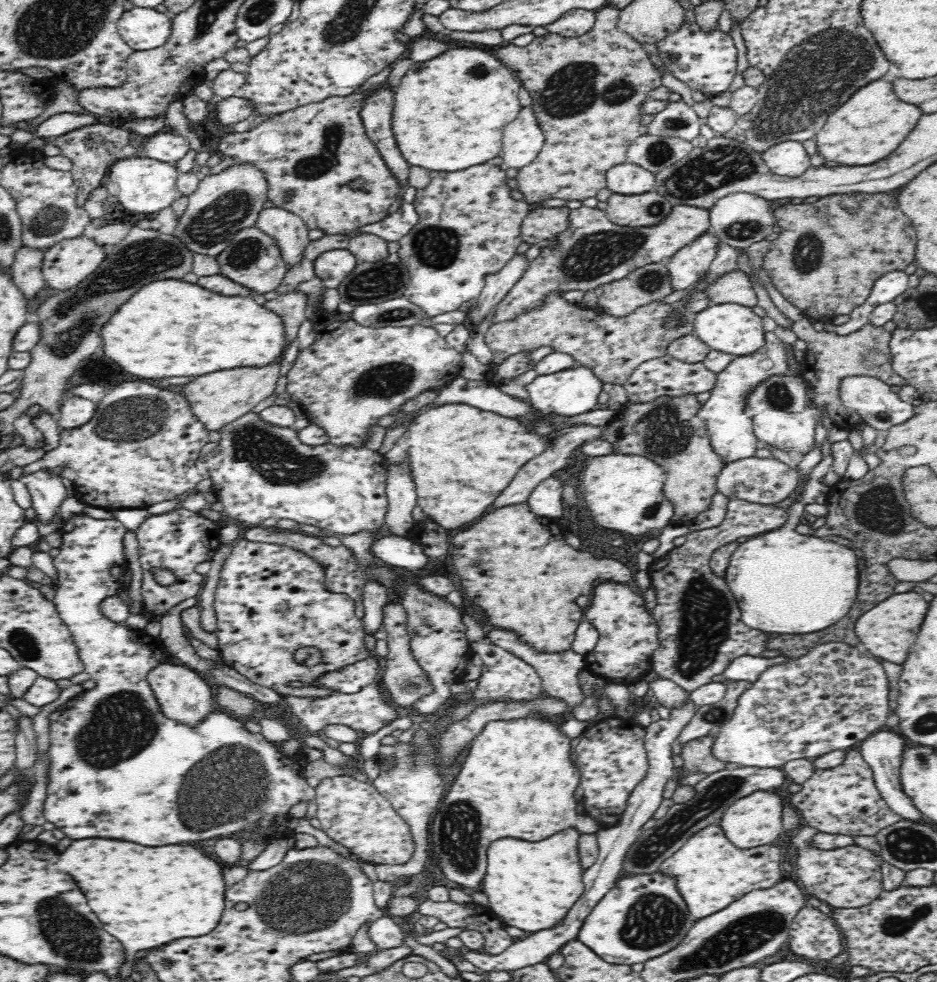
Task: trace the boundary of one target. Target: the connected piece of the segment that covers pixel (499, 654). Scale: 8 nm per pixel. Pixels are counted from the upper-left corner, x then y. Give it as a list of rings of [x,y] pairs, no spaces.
[[[476,642],[469,645],[472,653],[478,654],[483,660],[483,674],[480,676],[479,683],[474,690],[473,697],[486,698],[517,698],[530,700],[540,692],[543,692],[541,678],[537,671],[514,653],[500,648],[491,643]]]

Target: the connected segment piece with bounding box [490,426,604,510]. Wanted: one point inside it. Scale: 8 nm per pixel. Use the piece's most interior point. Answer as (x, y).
(552, 462)

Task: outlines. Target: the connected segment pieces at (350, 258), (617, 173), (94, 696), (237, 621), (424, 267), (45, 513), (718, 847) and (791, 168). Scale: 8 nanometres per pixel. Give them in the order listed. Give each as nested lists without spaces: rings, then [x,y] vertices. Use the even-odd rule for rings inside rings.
[[[335,249],[324,252],[315,261],[314,272],[322,278],[328,288],[338,288],[340,283],[357,266],[356,257],[348,249]]]
[[[626,161],[606,172],[607,188],[618,195],[638,195],[655,190],[656,177],[646,168]]]
[[[79,513],[74,515],[72,518],[68,519],[64,522],[60,534],[62,535],[62,546],[59,548],[59,554],[53,558],[53,564],[57,570],[59,575],[59,583],[56,585],[56,595],[53,599],[54,604],[56,605],[56,610],[59,612],[60,618],[64,621],[64,624],[67,624],[67,627],[70,629],[72,633],[75,645],[78,647],[79,657],[84,664],[85,671],[90,674],[90,678],[96,682],[95,686],[92,689],[86,689],[82,691],[79,695],[67,700],[63,704],[61,704],[54,712],[52,712],[48,718],[50,721],[49,726],[49,738],[50,738],[50,746],[49,746],[49,759],[51,761],[51,769],[49,774],[49,783],[47,786],[47,794],[46,794],[46,802],[44,802],[44,816],[48,819],[48,822],[52,822],[52,824],[56,824],[56,828],[60,828],[62,832],[66,832],[66,836],[68,838],[74,838],[74,840],[80,840],[80,838],[96,838],[96,836],[102,836],[102,838],[118,838],[118,840],[132,840],[132,842],[138,842],[138,844],[144,844],[144,846],[164,846],[164,844],[182,844],[182,842],[198,842],[198,840],[206,840],[206,838],[214,838],[214,836],[232,836],[232,834],[255,834],[257,837],[264,837],[266,834],[266,828],[271,826],[269,830],[268,843],[273,840],[278,840],[278,838],[294,838],[295,832],[292,828],[290,828],[290,822],[294,820],[294,817],[290,815],[290,808],[294,808],[296,804],[308,804],[308,802],[312,802],[315,799],[315,788],[308,783],[308,779],[304,776],[305,768],[308,766],[310,760],[306,759],[306,755],[302,753],[303,747],[300,749],[299,753],[285,754],[280,749],[280,746],[276,745],[276,743],[270,742],[261,732],[252,732],[244,725],[244,720],[236,717],[236,715],[232,715],[230,711],[224,711],[224,709],[216,708],[212,709],[209,713],[206,713],[197,723],[194,724],[186,724],[182,723],[178,720],[170,719],[170,717],[166,717],[166,713],[162,711],[162,707],[160,707],[160,703],[158,703],[158,697],[156,697],[156,693],[152,690],[150,683],[147,681],[147,675],[149,672],[156,668],[156,665],[160,663],[164,663],[167,660],[166,649],[162,644],[162,641],[159,637],[152,637],[146,634],[144,631],[133,631],[132,629],[128,629],[123,623],[116,623],[112,620],[108,620],[102,613],[101,605],[102,600],[106,600],[108,596],[114,596],[123,588],[123,579],[124,579],[124,570],[128,567],[128,562],[126,557],[124,556],[124,536],[127,534],[127,529],[123,526],[123,523],[120,522],[115,516],[106,519],[96,519],[88,517],[83,513]]]
[[[245,538],[239,540],[236,545],[232,545],[231,551],[226,556],[224,564],[219,572],[219,578],[215,590],[214,598],[214,610],[217,618],[217,629],[215,630],[216,636],[219,641],[219,653],[223,662],[227,665],[230,665],[231,668],[234,668],[239,674],[244,675],[248,680],[258,684],[258,686],[265,686],[272,688],[281,695],[294,695],[294,696],[312,696],[319,693],[316,688],[297,688],[296,686],[291,686],[290,682],[308,682],[312,680],[316,675],[326,674],[338,668],[344,668],[346,665],[354,664],[364,660],[371,656],[371,651],[364,645],[364,623],[362,619],[359,619],[356,614],[356,605],[354,600],[350,596],[339,593],[332,592],[329,588],[326,588],[326,567],[318,563],[317,560],[314,560],[310,555],[305,552],[299,551],[294,547],[281,545],[281,544],[268,544],[261,542],[248,542]],[[303,646],[314,646],[320,648],[322,653],[324,653],[324,658],[320,664],[316,666],[302,666],[299,661],[296,661],[294,657],[294,651]]]
[[[492,163],[476,164],[460,172],[431,172],[430,176],[430,184],[418,189],[413,201],[419,223],[399,240],[397,252],[409,272],[409,284],[403,297],[423,309],[428,318],[458,310],[464,302],[479,297],[486,284],[486,276],[500,272],[516,255],[516,248],[523,242],[522,221],[533,207],[524,199],[512,198],[506,174]]]
[[[47,469],[23,474],[19,480],[27,486],[36,514],[44,520],[54,521],[58,517],[62,500],[66,498],[60,480]]]
[[[720,822],[709,824],[696,831],[658,868],[658,873],[672,877],[676,889],[686,900],[694,920],[719,912],[756,888],[770,888],[783,878],[782,850],[778,846],[765,844],[752,849],[736,847],[722,830]]]
[[[785,140],[773,144],[761,152],[762,158],[772,173],[787,176],[802,176],[810,165],[810,154],[797,140]]]

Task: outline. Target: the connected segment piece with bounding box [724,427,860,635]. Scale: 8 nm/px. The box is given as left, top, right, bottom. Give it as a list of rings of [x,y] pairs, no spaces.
[[[838,427],[829,431],[827,441],[831,451],[812,470],[799,502],[788,508],[790,516],[786,525],[762,535],[748,537],[745,542],[739,543],[732,554],[724,577],[738,601],[742,622],[750,628],[771,635],[818,632],[846,616],[854,604],[860,577],[859,560],[854,549],[829,538],[796,532],[796,527],[801,523],[799,518],[807,504],[827,502],[830,487],[820,483],[820,479],[834,465],[833,445],[848,439],[850,432]]]

